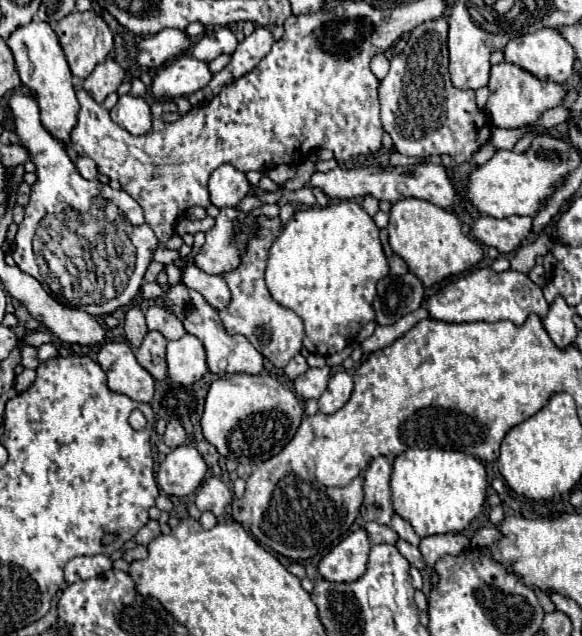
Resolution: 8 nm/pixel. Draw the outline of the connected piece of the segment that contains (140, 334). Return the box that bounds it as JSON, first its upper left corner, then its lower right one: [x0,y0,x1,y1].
[125,307,147,349]

